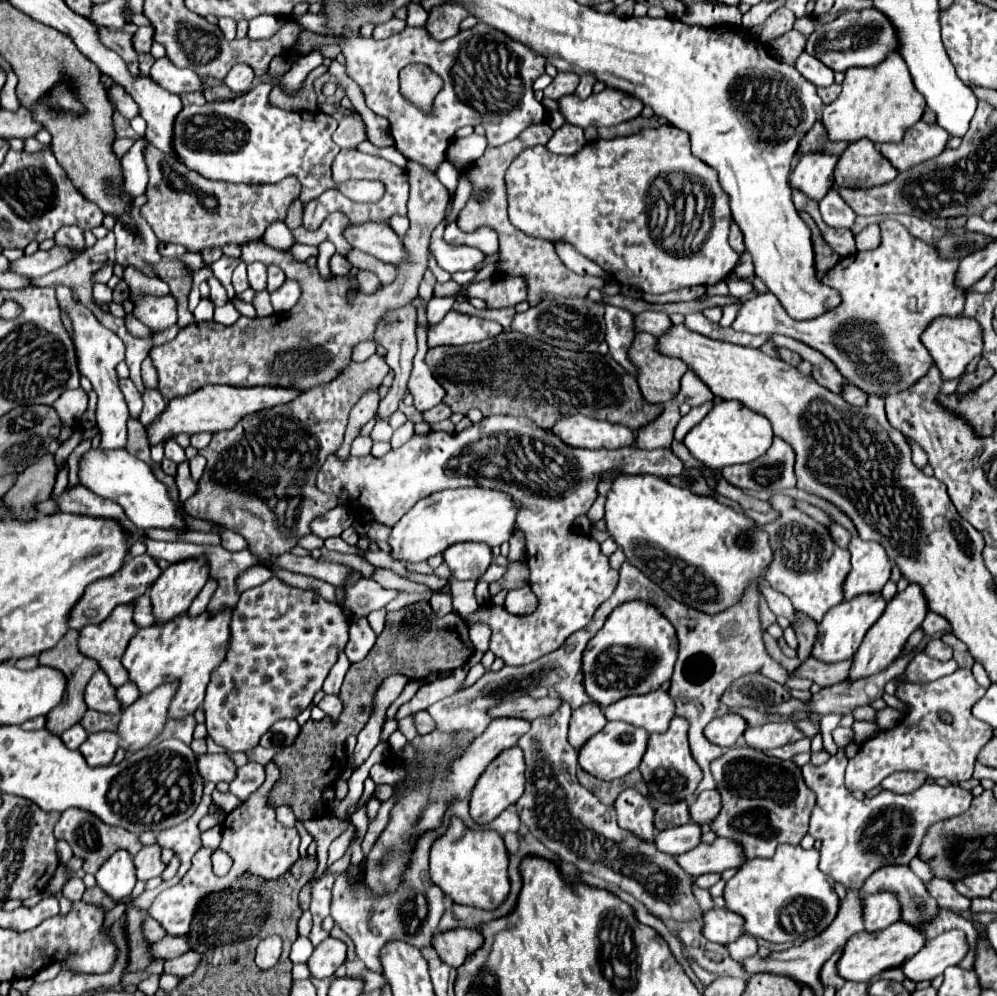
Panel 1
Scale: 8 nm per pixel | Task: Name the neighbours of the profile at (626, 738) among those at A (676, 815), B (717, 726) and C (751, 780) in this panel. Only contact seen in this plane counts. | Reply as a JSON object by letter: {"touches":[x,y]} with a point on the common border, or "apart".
{"A":"apart","B":"apart","C":"apart"}

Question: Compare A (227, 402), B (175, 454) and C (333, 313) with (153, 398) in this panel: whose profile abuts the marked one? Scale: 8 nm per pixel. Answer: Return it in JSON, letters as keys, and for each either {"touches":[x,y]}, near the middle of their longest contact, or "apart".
{"A":{"touches":[158,414]},"B":"apart","C":{"touches":[161,394]}}

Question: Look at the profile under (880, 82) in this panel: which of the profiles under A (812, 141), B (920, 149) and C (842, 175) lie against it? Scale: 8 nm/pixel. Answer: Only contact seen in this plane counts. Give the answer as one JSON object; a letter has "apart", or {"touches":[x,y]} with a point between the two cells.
{"A":{"touches":[827,135]},"B":{"touches":[903,135]},"C":{"touches":[863,139]}}

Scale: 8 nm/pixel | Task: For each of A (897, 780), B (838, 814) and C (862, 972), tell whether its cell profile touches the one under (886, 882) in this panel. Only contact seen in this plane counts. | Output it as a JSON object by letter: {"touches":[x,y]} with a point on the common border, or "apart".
{"A":"apart","B":{"touches":[878,870]},"C":{"touches":[911,925]}}

